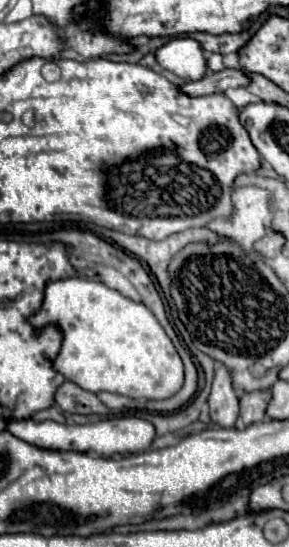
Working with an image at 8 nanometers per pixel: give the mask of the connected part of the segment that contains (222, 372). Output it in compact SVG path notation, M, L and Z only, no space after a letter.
M216 365L216 375L214 375L214 383L212 383L212 393L208 399L210 405L210 417L212 423L220 425L220 427L234 427L240 407L238 407L238 393L232 387L232 377L228 373L228 369L224 365Z

